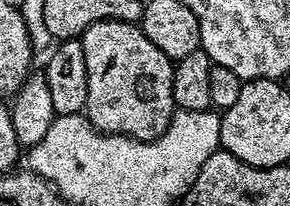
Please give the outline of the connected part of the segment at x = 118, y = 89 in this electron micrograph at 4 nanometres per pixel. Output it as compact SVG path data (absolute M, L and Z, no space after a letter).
M96 20L86 32L81 33L79 39L83 46L83 58L87 62L87 102L85 103L84 115L89 123L102 132L107 132L114 136L131 136L135 140L154 140L156 136L162 136L167 130L175 111L173 91L171 90L174 61L169 60L167 54L163 54L163 50L159 50L159 46L151 43L151 38L147 38L147 34L143 34L140 26L128 24L122 20Z

